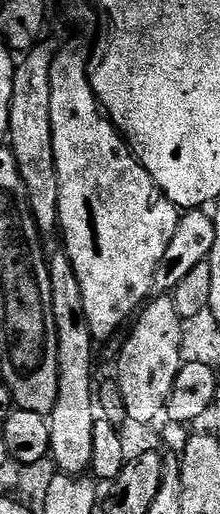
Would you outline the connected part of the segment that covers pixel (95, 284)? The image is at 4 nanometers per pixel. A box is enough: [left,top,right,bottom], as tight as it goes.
[50,39,180,341]

